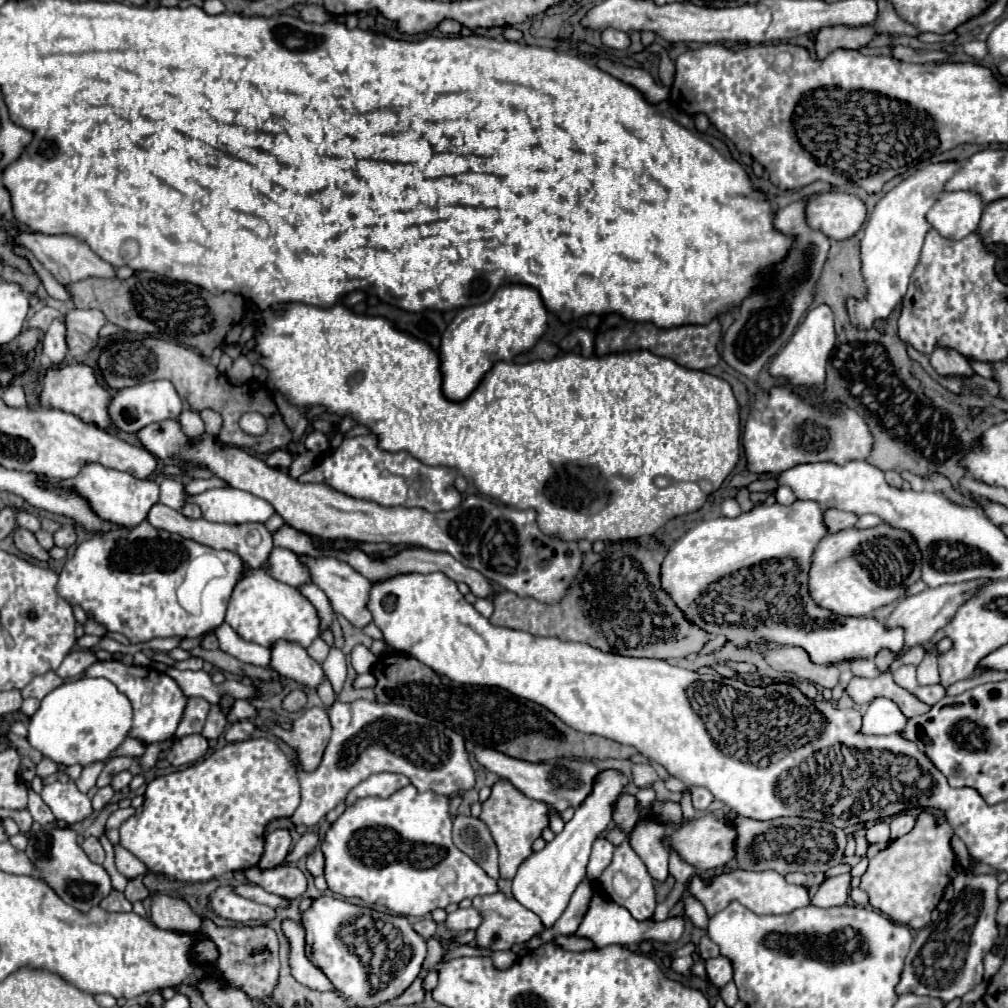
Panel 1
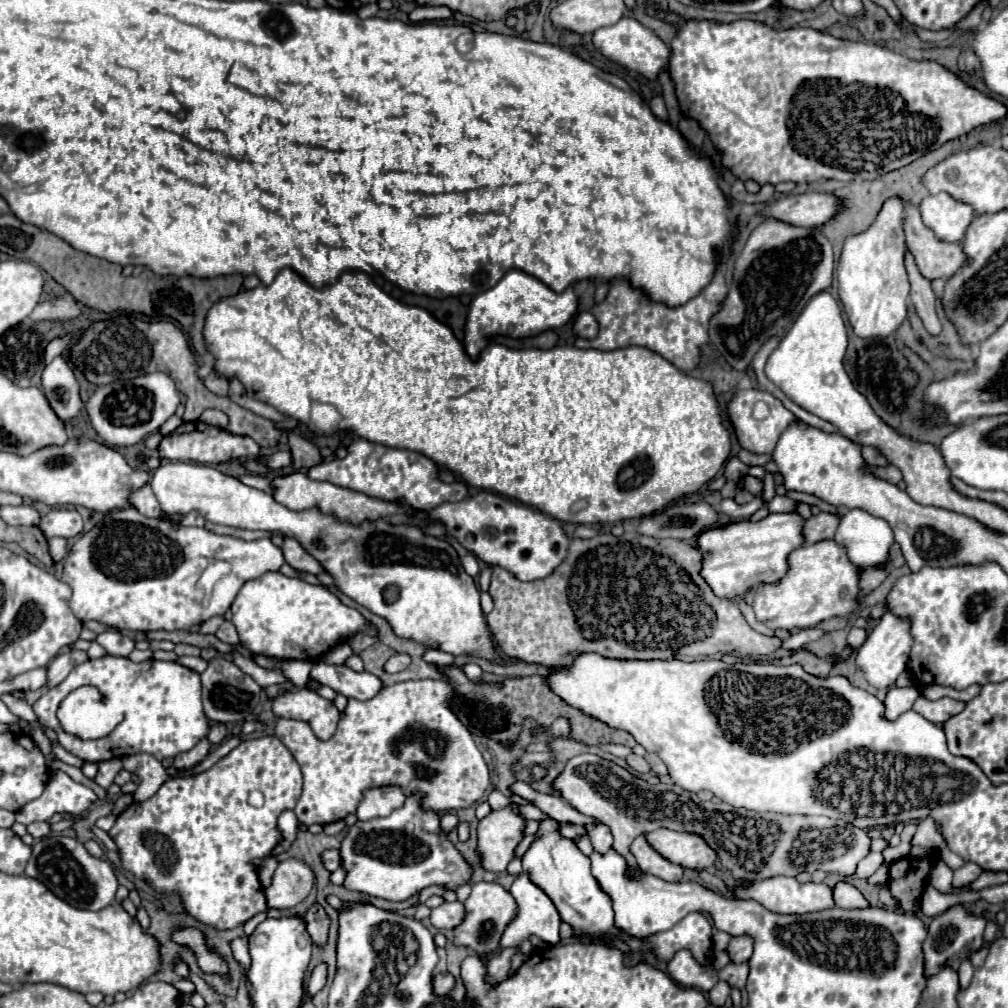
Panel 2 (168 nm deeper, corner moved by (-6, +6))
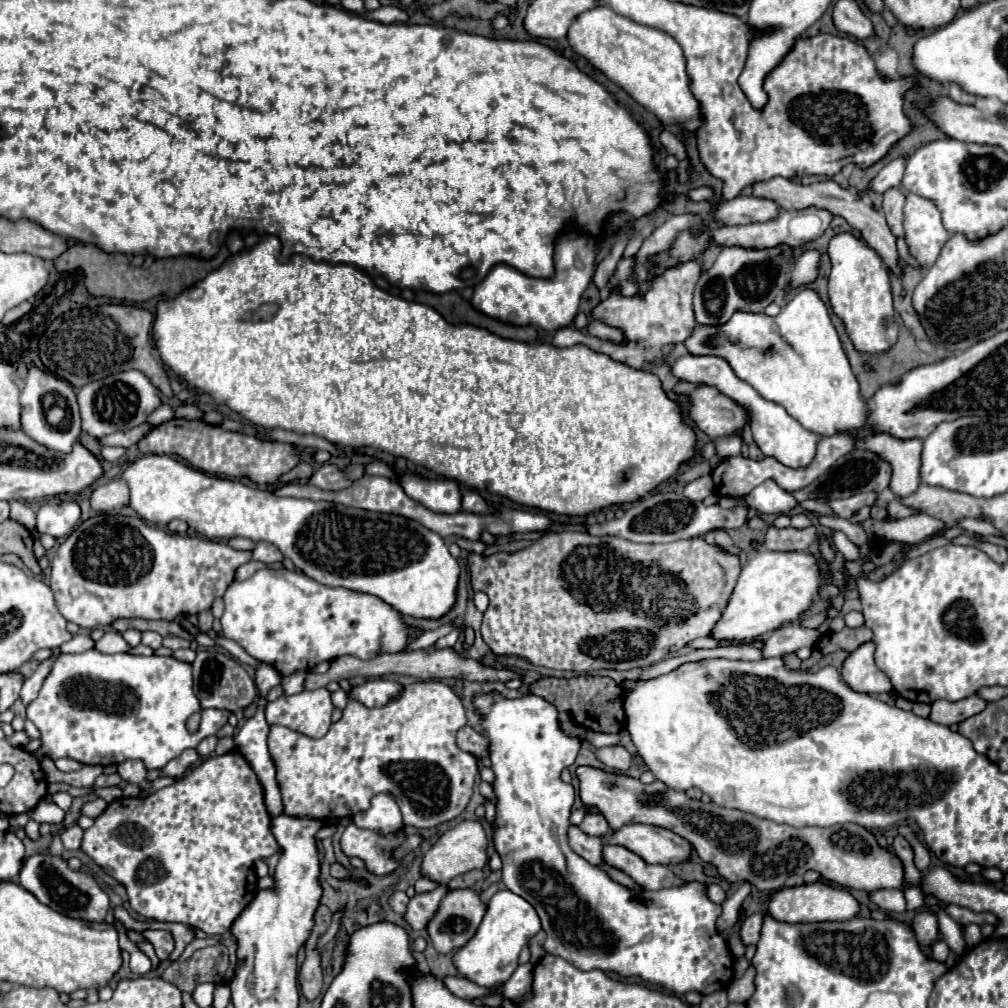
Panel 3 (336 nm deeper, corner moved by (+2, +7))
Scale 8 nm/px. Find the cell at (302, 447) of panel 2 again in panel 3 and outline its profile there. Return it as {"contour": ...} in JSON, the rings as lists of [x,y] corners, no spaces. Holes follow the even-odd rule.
{"contour":[[[300,462],[298,466],[294,466],[290,472],[282,474],[280,476],[280,482],[286,484],[286,482],[292,482],[292,480],[308,480],[308,476],[312,476],[312,466],[308,462]]]}

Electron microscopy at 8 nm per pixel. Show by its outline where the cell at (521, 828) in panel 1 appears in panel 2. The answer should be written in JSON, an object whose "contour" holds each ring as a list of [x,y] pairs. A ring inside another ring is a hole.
{"contour":[[[510,807],[492,811],[478,823],[478,855],[480,865],[486,871],[506,871],[506,865],[514,859],[514,849],[522,839],[524,819]]]}

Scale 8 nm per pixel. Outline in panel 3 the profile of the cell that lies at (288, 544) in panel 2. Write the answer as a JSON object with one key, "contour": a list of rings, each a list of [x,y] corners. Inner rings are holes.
{"contour":[[[258,542],[258,546],[256,546],[254,552],[252,552],[252,558],[254,558],[254,560],[262,560],[262,562],[266,562],[266,564],[282,562],[282,560],[284,560],[282,552],[280,552],[274,544],[268,544],[268,542]]]}

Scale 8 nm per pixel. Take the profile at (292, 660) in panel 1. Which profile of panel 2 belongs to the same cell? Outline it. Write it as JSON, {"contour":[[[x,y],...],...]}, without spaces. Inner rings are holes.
{"contour":[[[314,663],[310,677],[320,681],[322,685],[332,687],[336,693],[342,693],[344,697],[352,697],[358,701],[368,701],[380,693],[384,687],[382,681],[372,673],[356,673],[348,669],[346,665],[326,665],[326,663]]]}

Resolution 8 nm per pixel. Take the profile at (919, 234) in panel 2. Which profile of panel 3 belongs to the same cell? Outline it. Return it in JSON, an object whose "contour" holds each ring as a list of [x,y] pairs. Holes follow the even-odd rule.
{"contour":[[[890,188],[884,192],[884,204],[882,204],[882,212],[888,220],[888,226],[892,228],[892,234],[898,238],[904,238],[904,202],[906,196],[904,192],[900,192],[900,188]]]}

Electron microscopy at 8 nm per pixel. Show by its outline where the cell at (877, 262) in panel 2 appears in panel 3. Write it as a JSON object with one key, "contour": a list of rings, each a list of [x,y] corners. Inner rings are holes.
{"contour":[[[842,232],[830,240],[828,256],[832,264],[830,280],[828,280],[828,296],[832,310],[846,324],[846,332],[854,344],[862,352],[884,352],[896,342],[898,324],[894,322],[894,304],[892,304],[892,288],[890,274],[880,258],[880,254],[870,248],[862,238]]]}

